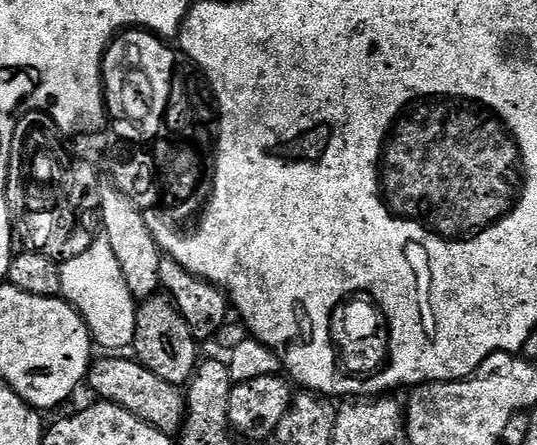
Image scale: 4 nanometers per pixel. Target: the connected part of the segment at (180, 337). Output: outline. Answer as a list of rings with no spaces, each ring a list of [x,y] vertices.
[[[151,296],[139,306],[142,307],[135,312],[134,318],[132,314],[133,357],[144,368],[148,368],[148,372],[158,376],[162,382],[185,383],[200,358],[200,355],[194,351],[195,335],[165,297]]]

